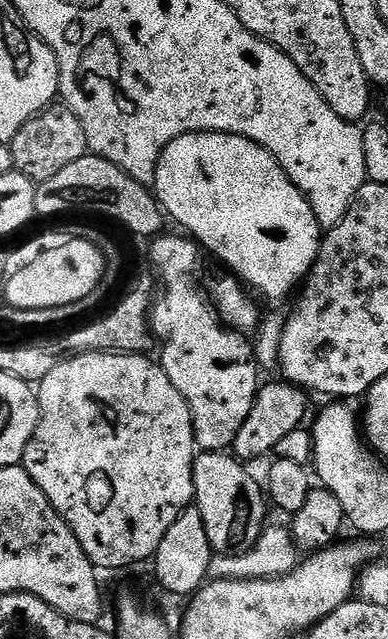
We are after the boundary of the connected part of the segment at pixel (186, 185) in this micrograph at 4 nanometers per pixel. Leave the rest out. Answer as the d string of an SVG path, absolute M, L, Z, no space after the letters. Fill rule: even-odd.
M200 131L179 137L163 149L163 153L157 162L157 177L155 180L155 198L161 205L161 210L170 220L178 223L182 232L188 233L202 248L205 247L222 263L225 267L230 267L232 274L240 279L246 288L252 289L258 296L276 301L281 298L290 298L293 295L293 287L302 282L308 276L309 270L313 268L313 263L317 259L317 254L321 248L323 229L315 217L315 213L309 204L309 198L300 191L294 183L287 177L287 173L279 165L279 161L267 149L263 149L255 141L247 137L238 135L228 135L218 131Z

